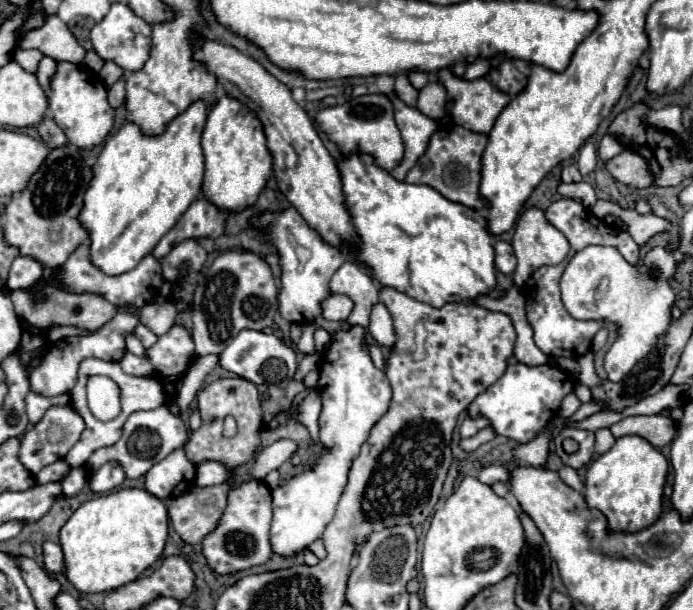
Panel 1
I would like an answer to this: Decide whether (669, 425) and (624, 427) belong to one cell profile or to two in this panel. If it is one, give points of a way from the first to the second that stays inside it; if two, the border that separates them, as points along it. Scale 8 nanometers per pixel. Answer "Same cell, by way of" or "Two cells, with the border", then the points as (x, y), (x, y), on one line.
Same cell, by way of (647, 422)

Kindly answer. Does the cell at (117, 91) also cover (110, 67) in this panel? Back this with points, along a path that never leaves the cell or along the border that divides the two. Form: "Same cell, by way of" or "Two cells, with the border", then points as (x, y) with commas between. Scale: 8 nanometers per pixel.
Two cells, with the border (107, 87), (115, 84), (117, 80), (125, 78)

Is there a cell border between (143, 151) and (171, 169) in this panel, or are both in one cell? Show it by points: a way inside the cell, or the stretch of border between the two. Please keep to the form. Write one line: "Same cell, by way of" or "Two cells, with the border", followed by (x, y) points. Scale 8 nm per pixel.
Same cell, by way of (156, 161)

